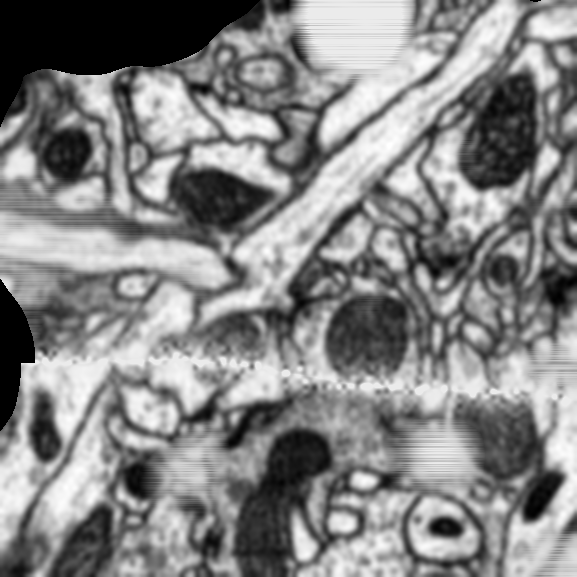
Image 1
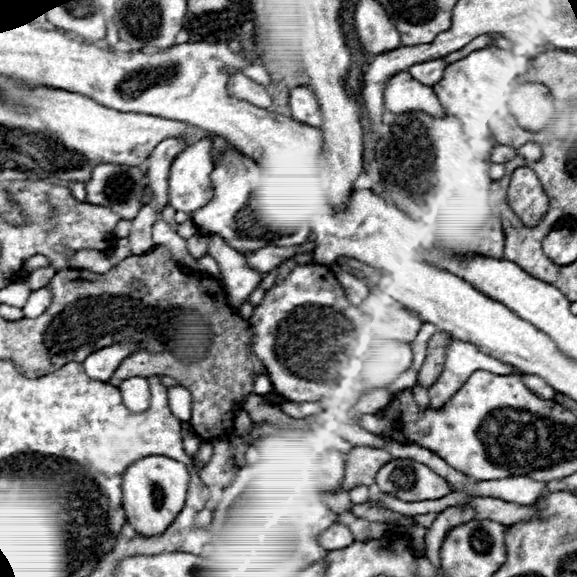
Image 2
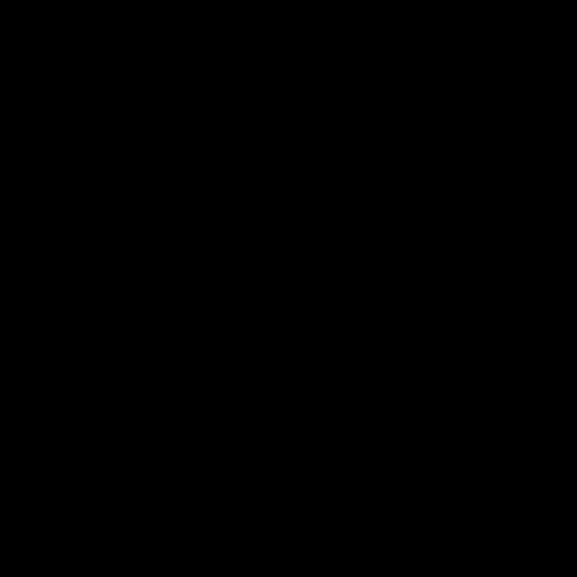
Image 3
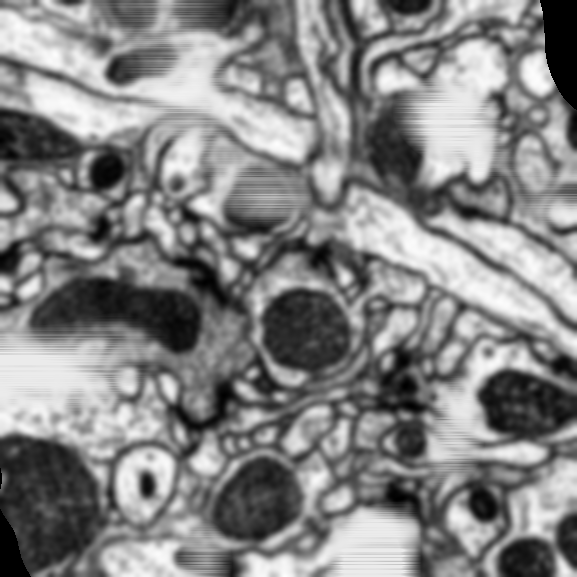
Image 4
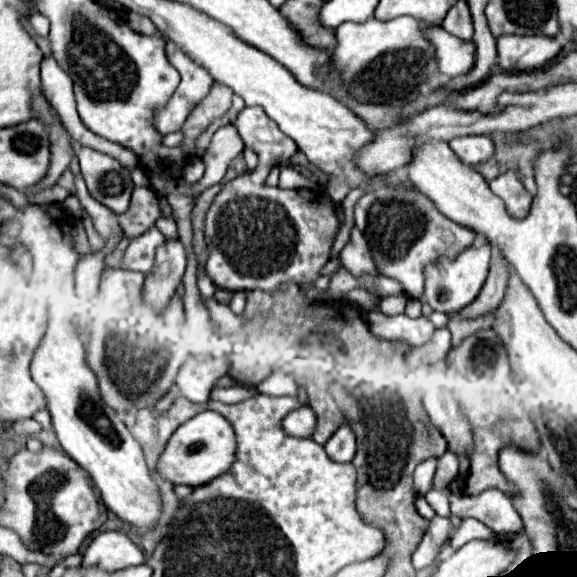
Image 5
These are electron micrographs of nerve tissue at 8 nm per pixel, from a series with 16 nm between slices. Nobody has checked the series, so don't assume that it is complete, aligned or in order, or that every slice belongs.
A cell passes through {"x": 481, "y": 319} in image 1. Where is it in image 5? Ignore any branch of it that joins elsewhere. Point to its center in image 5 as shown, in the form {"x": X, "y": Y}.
{"x": 144, "y": 211}

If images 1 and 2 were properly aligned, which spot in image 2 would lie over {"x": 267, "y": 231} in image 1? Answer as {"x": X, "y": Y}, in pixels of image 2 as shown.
{"x": 391, "y": 218}

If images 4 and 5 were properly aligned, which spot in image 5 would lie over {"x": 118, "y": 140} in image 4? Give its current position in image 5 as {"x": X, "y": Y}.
{"x": 505, "y": 332}

